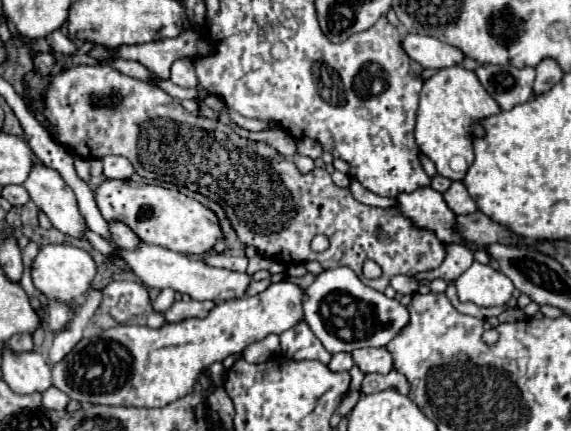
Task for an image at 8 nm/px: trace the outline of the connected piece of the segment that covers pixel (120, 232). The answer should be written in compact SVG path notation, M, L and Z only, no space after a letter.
M112 223L110 225L110 233L112 233L112 243L120 249L128 249L134 251L134 247L138 247L138 243L142 243L138 239L138 235L124 223Z

